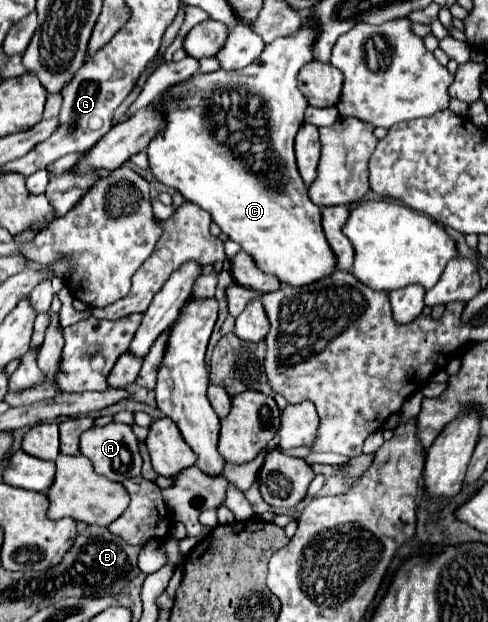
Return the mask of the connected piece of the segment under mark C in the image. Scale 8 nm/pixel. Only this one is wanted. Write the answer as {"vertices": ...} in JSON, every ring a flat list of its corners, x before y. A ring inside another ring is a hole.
{"vertices":[[303,21,301,29,291,37,275,39,263,49,257,61,241,71,215,71,207,75,193,75,181,85,163,93,163,97,179,95,179,105,167,109,167,127,147,147,151,173,165,185,177,189,187,201,209,211,221,231,249,253,255,265,285,285,311,285,335,273,335,255,331,253,321,229,321,209,309,199,293,153,293,139,303,123,307,101,297,87,297,71,313,59,311,45,315,29],[211,95,225,95,227,103,215,103,211,109]]}

